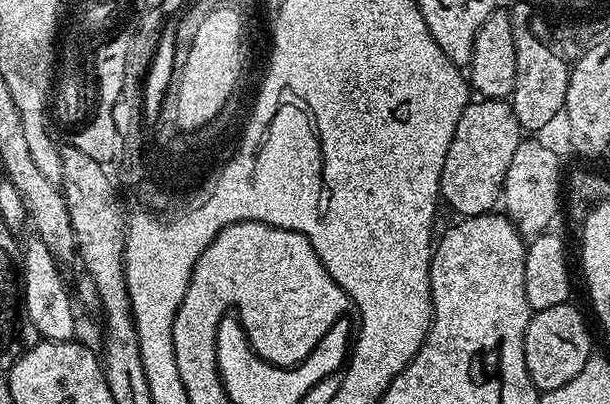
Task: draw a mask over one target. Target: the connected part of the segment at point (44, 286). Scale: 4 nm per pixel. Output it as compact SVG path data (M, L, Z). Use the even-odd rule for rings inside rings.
M31 238L21 248L21 283L23 286L22 311L44 340L75 340L75 308L73 292L63 281L61 265L53 258L49 246L38 238ZM71 300L72 304L71 305ZM27 311L27 312L26 312Z

